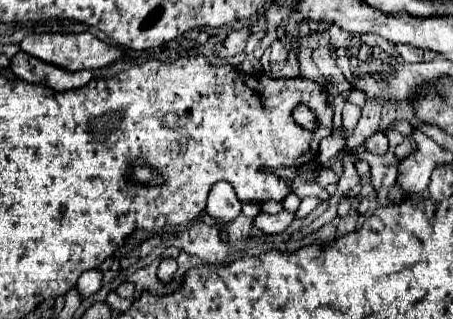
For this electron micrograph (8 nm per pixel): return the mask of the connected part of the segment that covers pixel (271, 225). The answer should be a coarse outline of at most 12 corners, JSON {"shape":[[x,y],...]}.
{"shape":[[293,211],[259,213],[253,225],[263,233],[281,233],[295,219]]}

